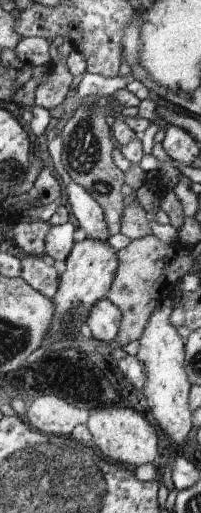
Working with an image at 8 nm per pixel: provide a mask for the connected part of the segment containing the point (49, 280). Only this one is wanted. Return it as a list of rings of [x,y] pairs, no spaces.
[[[23,256],[21,257],[21,277],[34,290],[41,291],[48,298],[57,294],[60,275],[56,273],[52,261],[48,257]]]

